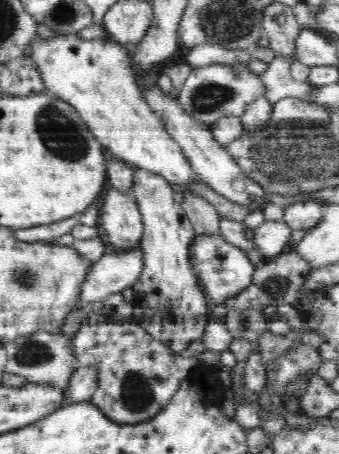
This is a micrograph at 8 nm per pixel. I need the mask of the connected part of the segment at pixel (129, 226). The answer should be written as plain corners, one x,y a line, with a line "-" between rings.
112,187
105,189
105,204
99,223
102,235
106,238
113,251
135,249
144,240
144,226
140,210
137,208
134,197
124,196

